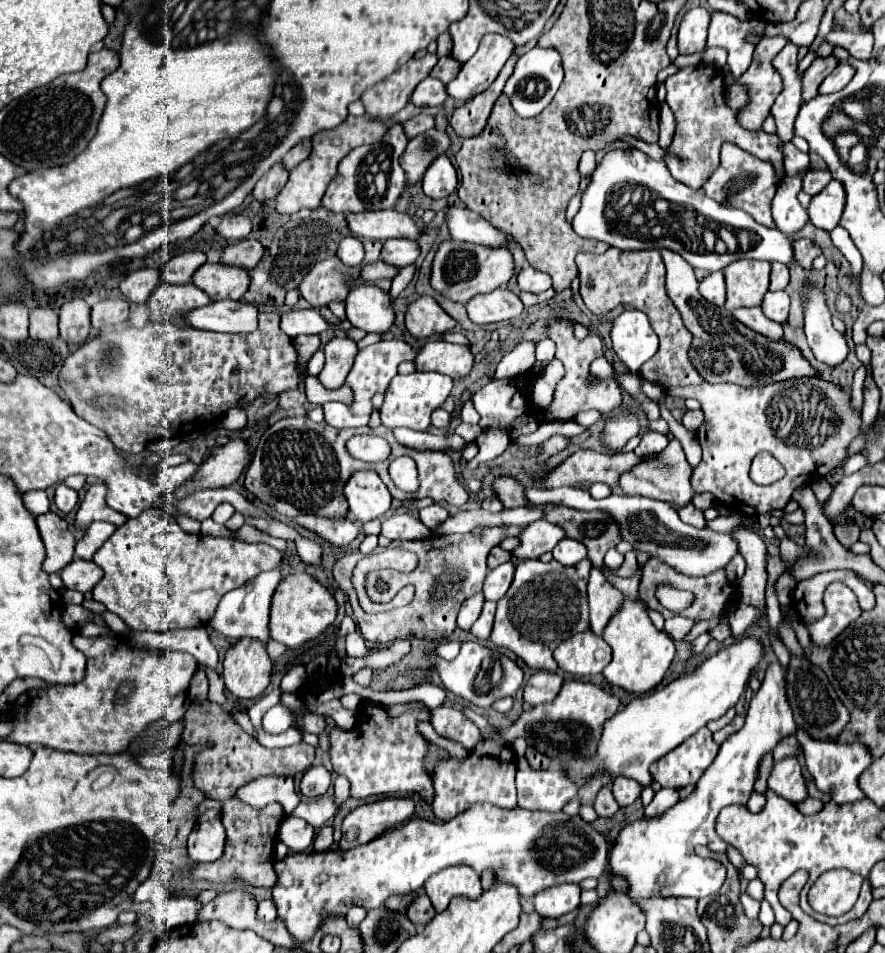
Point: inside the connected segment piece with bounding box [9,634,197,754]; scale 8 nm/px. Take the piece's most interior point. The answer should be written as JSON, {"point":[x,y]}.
{"point":[84,719]}

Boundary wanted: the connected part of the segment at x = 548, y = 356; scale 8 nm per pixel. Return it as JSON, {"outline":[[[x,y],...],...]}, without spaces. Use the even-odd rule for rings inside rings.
{"outline":[[[543,338],[535,344],[535,358],[539,362],[551,362],[555,356],[555,342],[549,338]]]}

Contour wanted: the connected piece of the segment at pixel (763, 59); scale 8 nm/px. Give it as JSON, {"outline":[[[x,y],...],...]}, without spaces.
{"outline":[[[773,36],[773,38],[761,38],[761,42],[755,48],[753,64],[749,70],[739,78],[739,84],[745,84],[749,88],[749,104],[739,110],[739,122],[747,130],[759,130],[765,116],[769,114],[777,94],[783,88],[779,72],[771,66],[771,60],[775,54],[787,44],[787,38]]]}

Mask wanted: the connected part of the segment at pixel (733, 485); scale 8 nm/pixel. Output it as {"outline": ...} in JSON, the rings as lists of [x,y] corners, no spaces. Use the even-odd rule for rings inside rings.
{"outline":[[[791,378],[785,382],[769,384],[763,388],[741,388],[737,384],[699,384],[699,386],[677,386],[665,388],[665,396],[671,398],[695,398],[701,402],[705,412],[705,422],[696,432],[697,439],[703,448],[703,460],[691,476],[691,486],[695,492],[709,492],[721,504],[727,504],[729,510],[741,512],[745,516],[765,514],[777,508],[785,508],[791,500],[793,490],[799,486],[811,484],[813,480],[829,474],[839,468],[847,458],[847,446],[855,436],[861,434],[859,414],[861,410],[851,406],[851,394],[841,386],[827,382],[823,378]],[[757,450],[771,452],[785,468],[785,476],[775,486],[757,486],[749,478],[749,464],[755,458]]]}

